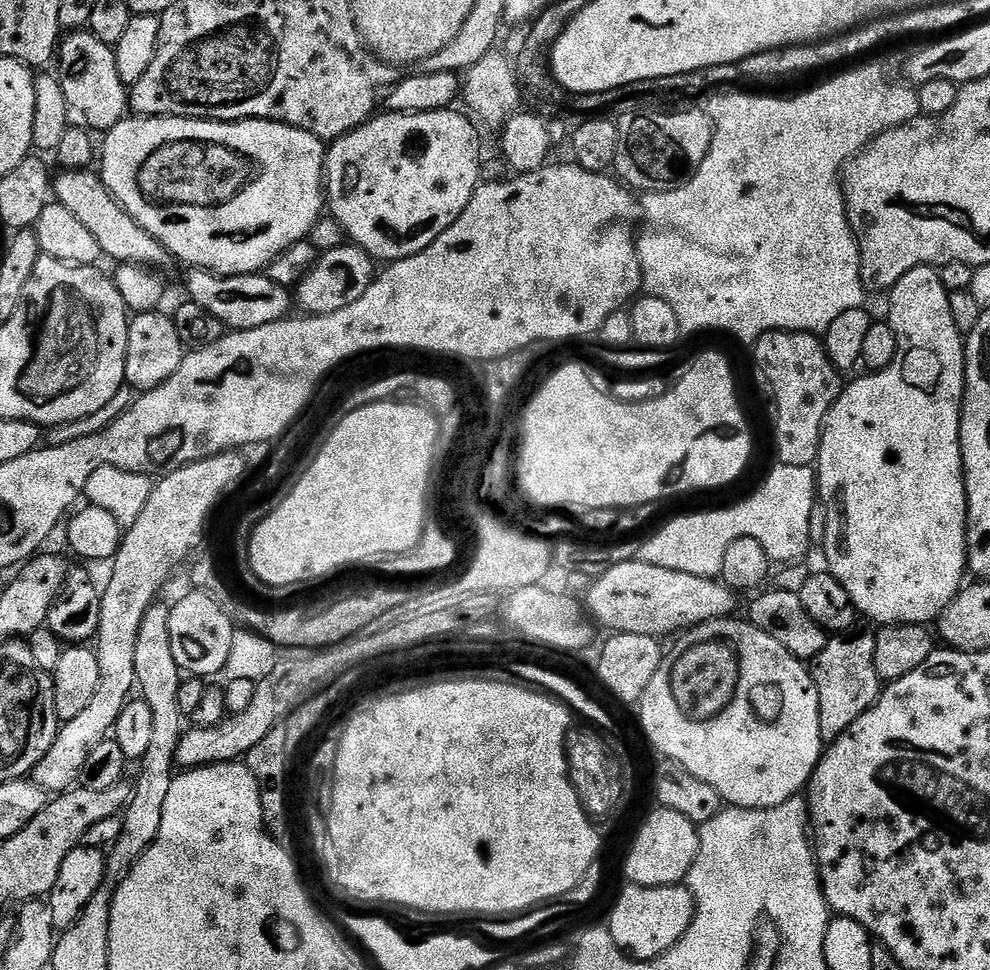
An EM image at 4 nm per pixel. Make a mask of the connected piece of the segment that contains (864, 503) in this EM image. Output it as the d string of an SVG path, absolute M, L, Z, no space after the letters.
M925 266L910 270L890 290L886 322L894 330L898 350L894 362L880 372L864 374L861 380L843 385L840 397L826 414L824 435L820 438L820 456L814 465L818 500L824 504L824 556L828 559L827 571L850 594L857 613L876 626L893 624L922 624L939 621L950 602L965 587L968 572L968 499L964 485L964 459L960 453L960 414L964 407L964 346L965 337L954 326L954 314L950 314L950 298L942 286L942 278L935 267Z

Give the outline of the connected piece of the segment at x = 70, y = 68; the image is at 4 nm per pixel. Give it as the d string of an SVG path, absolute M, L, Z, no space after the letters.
M81 30L65 35L58 44L58 60L60 56L60 69L58 75L62 94L66 94L66 102L73 113L81 116L83 123L87 125L93 133L106 134L115 124L119 124L125 119L130 108L130 92L122 82L118 74L118 62L116 61L116 49L111 44L102 42L93 33Z

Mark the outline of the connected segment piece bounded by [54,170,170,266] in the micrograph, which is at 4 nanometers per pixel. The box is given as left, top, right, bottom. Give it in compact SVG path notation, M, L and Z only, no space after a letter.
M61 171L59 175L60 177L57 175L54 180L55 199L62 206L66 206L66 210L70 210L74 214L74 218L78 218L78 222L82 222L82 226L86 226L86 230L90 230L90 234L94 234L94 239L98 241L100 251L105 257L113 256L116 262L123 262L125 264L159 266L158 264L169 263L170 257L165 248L147 230L142 226L138 226L138 222L134 222L131 214L118 203L115 196L111 196L108 192L108 187L104 185L104 181L100 179L95 171Z

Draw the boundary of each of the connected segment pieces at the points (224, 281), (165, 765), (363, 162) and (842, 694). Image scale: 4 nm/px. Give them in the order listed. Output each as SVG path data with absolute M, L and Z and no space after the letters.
M205 268L189 273L187 299L202 306L202 310L207 310L209 314L214 314L214 318L218 318L218 322L222 322L225 329L234 332L254 330L258 326L285 319L293 311L293 293L278 286L278 282L270 282L267 274L217 276L215 272L207 272Z
M152 603L142 618L138 627L138 642L135 643L134 674L135 687L146 706L150 706L154 730L150 733L150 747L143 760L139 761L140 773L136 776L136 785L131 785L128 806L122 813L122 834L118 834L106 856L106 876L112 882L123 880L138 863L140 855L158 838L162 814L166 810L166 794L170 794L174 779L172 768L177 767L178 742L186 731L186 720L178 706L182 673L178 662L174 662L174 650L170 646L170 608L167 603Z
M441 110L439 112L389 112L373 115L372 119L356 128L353 132L348 132L344 136L339 136L331 141L324 157L324 183L326 185L326 208L331 216L340 223L341 230L345 237L355 247L367 252L373 261L391 262L393 260L405 260L430 246L439 236L444 233L466 210L470 198L480 187L482 177L480 177L480 140L476 137L476 128L460 112L456 110Z
M857 626L849 632L829 635L826 646L816 659L811 661L812 681L818 690L820 711L820 736L824 741L837 740L866 710L879 700L882 681L874 666L874 642L876 632L871 627Z

